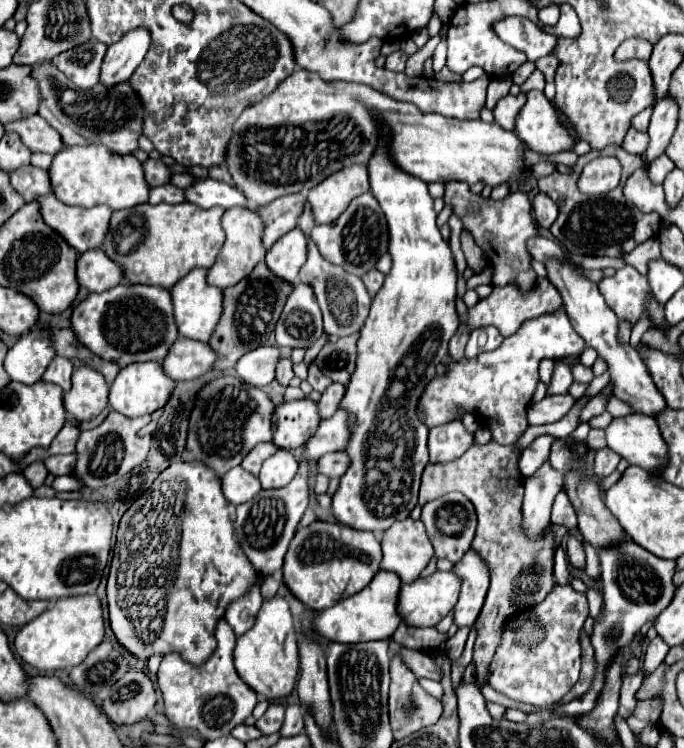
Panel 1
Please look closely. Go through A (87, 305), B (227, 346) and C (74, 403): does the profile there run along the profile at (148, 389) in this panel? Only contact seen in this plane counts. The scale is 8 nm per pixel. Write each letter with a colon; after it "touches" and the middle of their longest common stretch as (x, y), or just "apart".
A: touches (141, 361)
B: apart
C: touches (107, 395)

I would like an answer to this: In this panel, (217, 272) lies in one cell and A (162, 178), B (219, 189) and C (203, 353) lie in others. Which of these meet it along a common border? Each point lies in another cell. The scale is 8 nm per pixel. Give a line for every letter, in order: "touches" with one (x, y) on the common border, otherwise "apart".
A: apart
B: touches (238, 206)
C: apart

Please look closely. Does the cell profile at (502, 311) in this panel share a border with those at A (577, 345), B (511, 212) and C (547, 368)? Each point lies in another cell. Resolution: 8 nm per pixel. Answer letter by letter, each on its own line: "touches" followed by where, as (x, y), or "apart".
A: touches (529, 319)
B: touches (518, 285)
C: apart

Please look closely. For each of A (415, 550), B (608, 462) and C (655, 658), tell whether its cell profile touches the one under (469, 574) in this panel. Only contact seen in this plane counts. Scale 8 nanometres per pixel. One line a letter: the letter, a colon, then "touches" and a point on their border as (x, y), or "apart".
A: apart
B: apart
C: apart

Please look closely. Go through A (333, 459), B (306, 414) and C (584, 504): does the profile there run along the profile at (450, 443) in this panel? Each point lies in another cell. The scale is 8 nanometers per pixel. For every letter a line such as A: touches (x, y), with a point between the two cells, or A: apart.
A: apart
B: apart
C: apart

